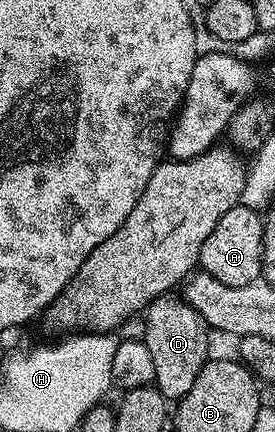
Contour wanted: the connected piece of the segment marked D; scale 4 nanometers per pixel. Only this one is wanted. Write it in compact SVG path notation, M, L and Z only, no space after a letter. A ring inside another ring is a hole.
M161 295L153 298L148 302L143 310L142 318L144 317L144 334L142 340L146 351L150 353L150 360L154 363L154 387L164 396L165 402L175 403L181 397L186 395L186 391L190 391L193 386L194 379L198 377L198 371L204 362L209 360L208 353L208 336L209 330L206 328L204 321L187 305L179 296Z

